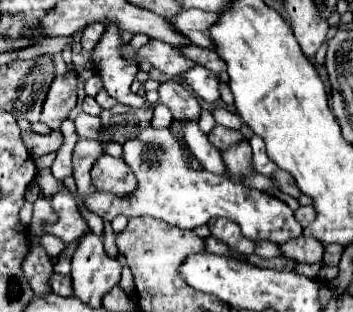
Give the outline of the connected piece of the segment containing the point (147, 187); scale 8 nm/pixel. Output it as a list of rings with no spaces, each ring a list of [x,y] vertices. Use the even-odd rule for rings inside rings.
[[[146,127],[136,139],[124,143],[124,161],[130,165],[138,179],[136,193],[132,193],[130,197],[116,197],[112,193],[97,190],[85,198],[84,204],[88,210],[98,213],[104,219],[114,219],[118,213],[124,213],[128,217],[150,215],[180,229],[196,229],[200,225],[206,225],[210,219],[226,217],[238,223],[242,233],[254,241],[268,239],[272,243],[284,243],[302,235],[302,227],[294,219],[294,211],[286,203],[242,185],[242,177],[254,173],[252,149],[248,141],[242,141],[240,145],[224,151],[222,159],[228,167],[226,175],[188,169],[188,149],[182,147],[178,139],[174,139],[170,129]]]

